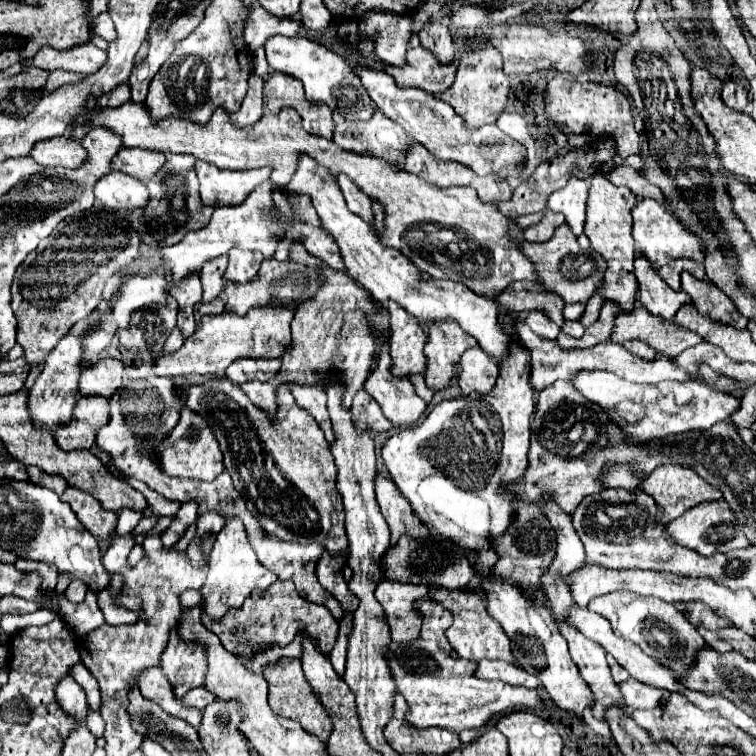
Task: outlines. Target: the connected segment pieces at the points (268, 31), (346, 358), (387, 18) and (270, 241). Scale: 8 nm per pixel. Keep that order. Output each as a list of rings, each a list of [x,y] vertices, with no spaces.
[[[260,4],[252,6],[252,14],[246,20],[246,28],[244,28],[244,36],[246,36],[246,44],[250,50],[256,50],[264,44],[264,40],[268,40],[274,34],[284,34],[284,36],[296,36],[300,32],[302,26],[302,16],[290,16],[290,18],[278,18],[272,16],[270,12],[262,10]]]
[[[292,242],[290,260],[316,268],[320,272],[322,286],[314,298],[298,304],[292,320],[292,344],[286,348],[282,368],[276,372],[276,376],[262,386],[252,386],[252,382],[242,384],[242,390],[250,396],[250,400],[266,412],[274,412],[274,388],[278,388],[278,384],[326,384],[326,374],[332,370],[342,372],[344,384],[350,384],[352,378],[366,378],[372,370],[376,342],[380,340],[380,336],[376,336],[378,330],[370,326],[370,322],[372,316],[382,310],[382,306],[368,296],[368,292],[356,280],[342,276],[340,270],[334,270],[308,254],[300,242]]]
[[[370,12],[360,24],[360,38],[372,36],[376,54],[392,66],[406,64],[406,50],[418,28],[418,20],[394,12]]]
[[[266,180],[262,182],[260,186],[256,186],[256,190],[240,204],[240,206],[220,206],[214,210],[212,214],[212,220],[208,222],[208,226],[204,226],[202,230],[198,232],[190,232],[190,236],[184,236],[178,244],[174,246],[166,246],[162,248],[162,258],[170,262],[172,266],[172,274],[174,274],[174,280],[182,280],[186,274],[194,272],[194,270],[200,270],[202,264],[206,260],[212,260],[216,256],[222,256],[222,254],[228,254],[230,248],[248,248],[248,250],[258,250],[264,254],[264,258],[272,258],[274,256],[274,248],[276,248],[276,242],[274,242],[274,236],[284,236],[284,230],[280,228],[278,222],[274,222],[272,218],[264,218],[262,216],[262,210],[264,208],[270,208],[272,206],[272,190],[282,190],[282,186],[276,186],[272,180]]]

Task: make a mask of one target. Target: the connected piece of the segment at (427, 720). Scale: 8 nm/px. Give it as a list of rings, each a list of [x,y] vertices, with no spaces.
[[[424,602],[420,606],[422,628],[416,640],[408,644],[392,642],[386,648],[386,662],[390,666],[392,678],[396,682],[398,694],[404,696],[408,704],[406,720],[414,728],[446,728],[452,732],[460,732],[464,728],[480,728],[494,714],[504,710],[520,710],[520,708],[542,708],[536,690],[510,686],[506,682],[496,680],[478,680],[472,676],[476,662],[452,660],[444,632],[452,624],[452,614],[438,602]]]

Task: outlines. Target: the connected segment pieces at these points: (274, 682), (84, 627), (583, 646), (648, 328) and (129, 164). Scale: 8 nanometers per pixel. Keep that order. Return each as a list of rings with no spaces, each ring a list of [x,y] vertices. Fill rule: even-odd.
[[[282,658],[278,660],[276,666],[268,666],[266,672],[264,672],[264,678],[268,680],[270,684],[270,696],[274,698],[274,706],[272,710],[278,712],[278,716],[284,716],[284,718],[292,718],[296,722],[302,724],[304,730],[316,734],[322,742],[326,742],[332,734],[332,720],[326,712],[326,708],[320,704],[320,700],[312,694],[312,688],[310,684],[306,682],[304,674],[302,674],[302,666],[300,666],[300,660],[294,660],[294,658]]]
[[[88,588],[83,603],[75,604],[66,599],[60,600],[58,616],[68,624],[70,630],[74,630],[76,638],[104,624],[104,614],[98,607],[97,598],[98,592]]]
[[[566,620],[558,622],[562,636],[566,636],[568,640],[568,648],[570,648],[570,656],[576,662],[580,676],[586,680],[586,684],[590,686],[592,694],[594,694],[594,706],[592,706],[592,714],[598,722],[606,724],[606,712],[616,706],[622,708],[622,712],[628,714],[628,706],[616,686],[616,682],[612,680],[610,668],[606,664],[606,652],[600,648],[600,644],[594,644],[592,640],[586,640],[576,628],[570,628],[566,624]]]
[[[644,306],[622,312],[614,322],[612,340],[620,344],[630,338],[640,338],[656,352],[666,352],[668,356],[678,356],[682,350],[704,342],[696,332],[688,332],[672,320],[654,316]]]
[[[120,148],[118,154],[112,158],[112,168],[138,180],[146,180],[154,172],[158,172],[158,168],[162,168],[164,160],[166,158],[162,152],[142,148]]]

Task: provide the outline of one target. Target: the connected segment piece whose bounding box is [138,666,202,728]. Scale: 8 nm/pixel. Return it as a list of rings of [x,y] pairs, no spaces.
[[[160,666],[150,668],[140,676],[138,688],[144,698],[156,702],[164,712],[168,712],[174,718],[182,718],[188,724],[192,724],[194,728],[198,728],[200,718],[202,718],[201,710],[194,706],[186,706],[180,698],[176,698],[174,686],[166,680],[166,674],[162,672]]]

